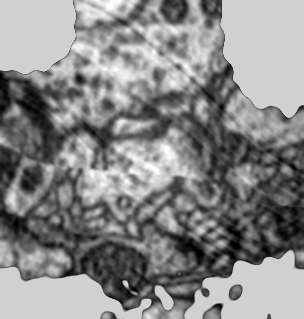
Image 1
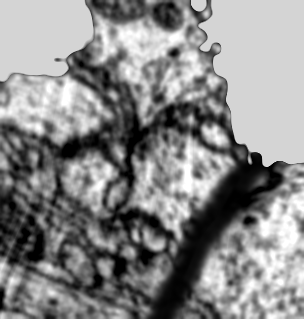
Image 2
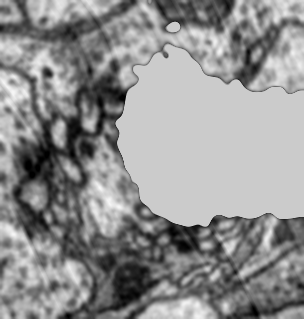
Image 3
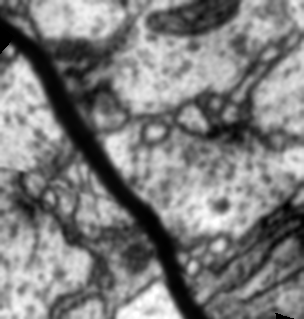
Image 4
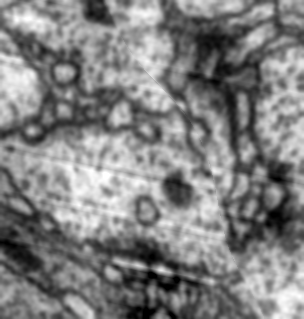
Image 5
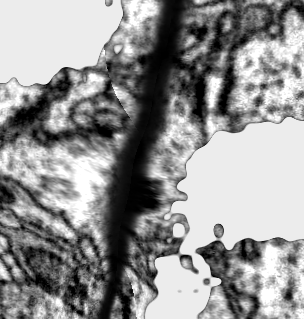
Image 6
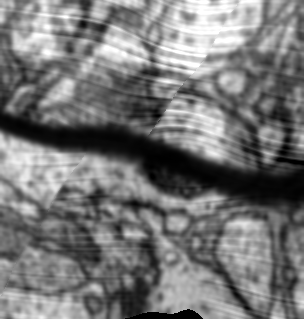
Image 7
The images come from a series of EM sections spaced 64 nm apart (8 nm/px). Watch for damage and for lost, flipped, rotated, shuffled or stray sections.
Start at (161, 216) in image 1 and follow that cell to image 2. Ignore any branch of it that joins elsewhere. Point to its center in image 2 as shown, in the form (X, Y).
(155, 240)

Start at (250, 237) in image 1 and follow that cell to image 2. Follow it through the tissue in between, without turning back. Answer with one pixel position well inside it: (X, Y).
(80, 265)

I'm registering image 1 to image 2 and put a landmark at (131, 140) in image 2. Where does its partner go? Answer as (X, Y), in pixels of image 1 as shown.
(216, 132)

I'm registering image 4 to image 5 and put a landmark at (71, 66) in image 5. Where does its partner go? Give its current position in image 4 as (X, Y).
(244, 63)

